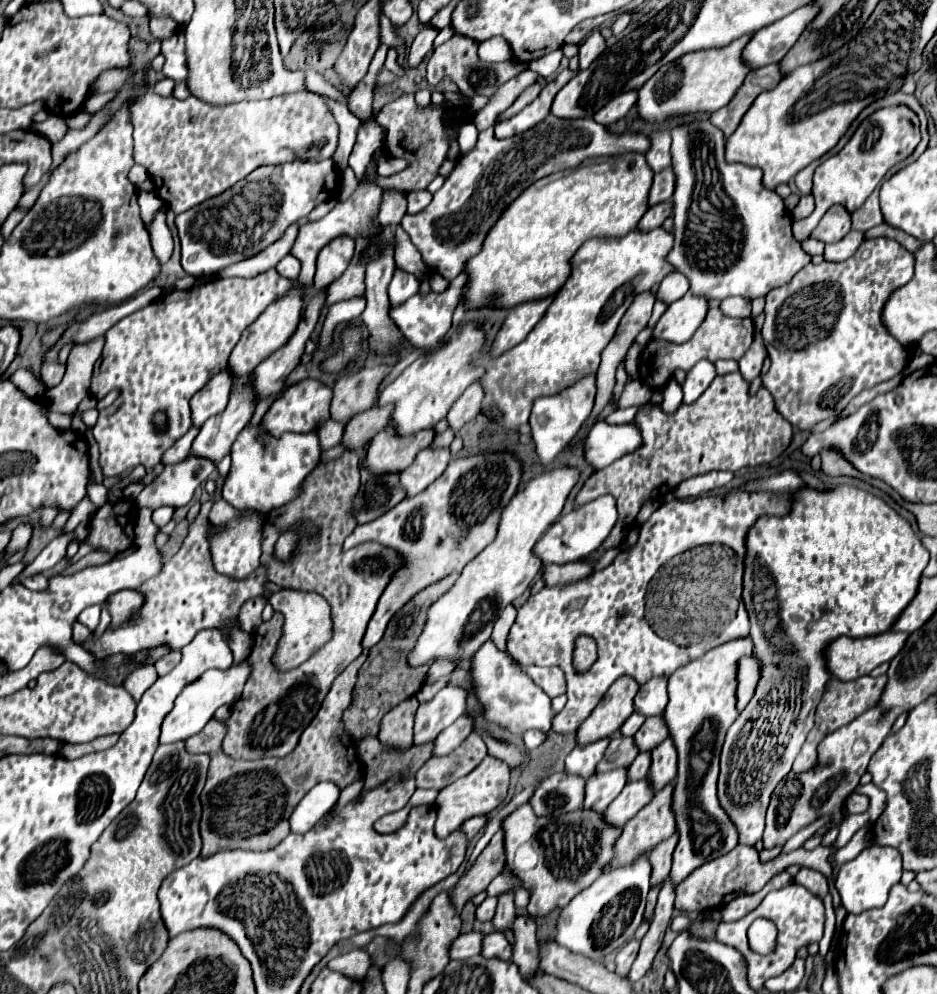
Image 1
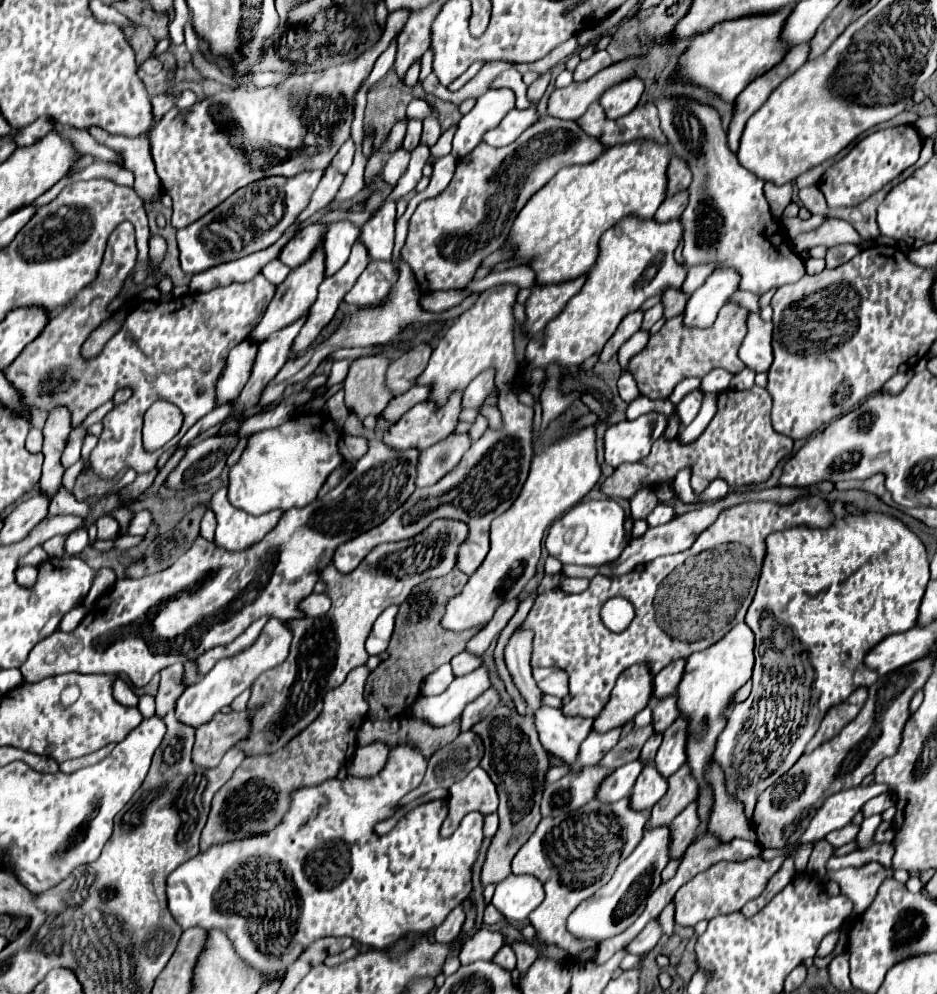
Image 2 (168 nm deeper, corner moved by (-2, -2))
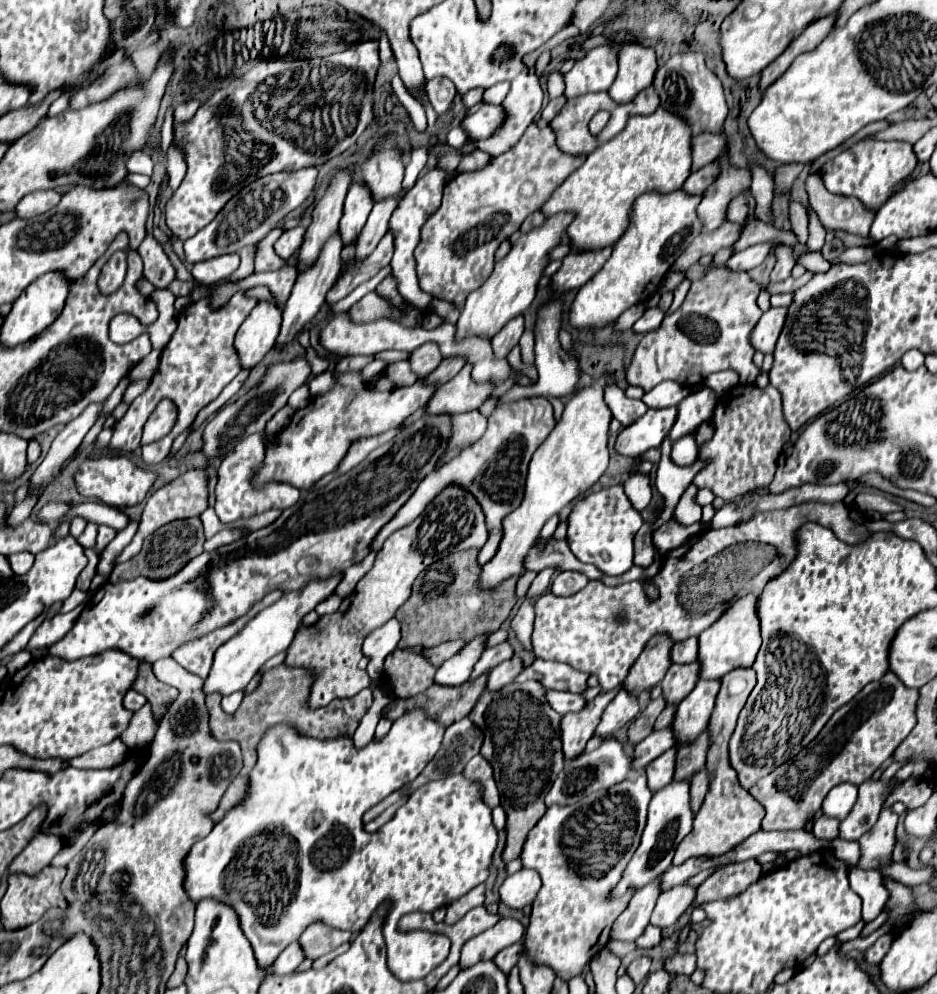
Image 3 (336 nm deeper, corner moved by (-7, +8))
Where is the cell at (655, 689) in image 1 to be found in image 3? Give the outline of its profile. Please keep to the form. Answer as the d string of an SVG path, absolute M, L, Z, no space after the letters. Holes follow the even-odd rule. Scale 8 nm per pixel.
M691 636L689 640L679 640L675 642L671 650L671 660L677 664L689 664L697 660L697 638Z

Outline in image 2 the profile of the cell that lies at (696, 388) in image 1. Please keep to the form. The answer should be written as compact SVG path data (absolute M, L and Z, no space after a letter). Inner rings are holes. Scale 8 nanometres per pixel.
M694 390L690 394L684 396L684 400L678 404L678 416L680 416L680 426L688 426L696 416L698 416L698 410L700 410L700 404L702 404L702 390Z

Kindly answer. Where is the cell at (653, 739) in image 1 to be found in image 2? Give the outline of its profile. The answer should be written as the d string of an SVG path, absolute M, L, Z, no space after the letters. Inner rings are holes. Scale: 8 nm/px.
M668 696L668 698L664 698L664 700L658 700L658 702L654 704L652 716L654 716L654 722L652 722L654 732L662 734L662 732L680 716L680 712L678 712L678 708L676 708L676 696Z

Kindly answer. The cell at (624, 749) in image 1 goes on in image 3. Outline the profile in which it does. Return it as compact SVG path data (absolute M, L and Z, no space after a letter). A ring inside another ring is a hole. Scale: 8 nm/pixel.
M659 696L657 700L651 700L647 704L647 708L641 712L639 718L635 718L631 722L631 726L629 726L631 744L639 744L645 736L649 736L653 732L653 724L655 724L659 712L663 710L663 706L665 706L665 700L663 700L663 696Z

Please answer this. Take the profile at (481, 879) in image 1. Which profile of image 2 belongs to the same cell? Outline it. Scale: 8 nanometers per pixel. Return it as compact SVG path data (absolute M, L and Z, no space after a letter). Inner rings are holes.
M506 706L492 710L490 716L486 716L482 722L472 726L472 732L476 732L484 742L486 752L480 766L494 780L500 796L500 806L498 806L500 828L492 838L492 844L486 852L486 860L480 872L482 886L488 886L502 882L510 874L510 862L514 854L530 838L530 834L536 830L542 818L540 798L544 792L548 758L546 758L546 750L538 740L538 732L534 728L534 716L520 716L516 710L508 710Z

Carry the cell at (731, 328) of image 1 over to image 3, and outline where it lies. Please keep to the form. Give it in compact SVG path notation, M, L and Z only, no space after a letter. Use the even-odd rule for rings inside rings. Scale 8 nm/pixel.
M725 266L711 268L701 280L691 284L679 310L667 314L657 330L643 336L627 368L627 382L641 386L645 392L665 380L697 388L713 372L735 370L741 384L753 384L759 368L753 364L755 348L749 336L763 314L757 306L759 292L761 288L747 272L731 272Z

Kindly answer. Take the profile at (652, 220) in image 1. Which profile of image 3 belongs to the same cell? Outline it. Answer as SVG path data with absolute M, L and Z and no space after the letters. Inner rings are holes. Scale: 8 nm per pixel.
M715 160L703 168L699 168L697 172L693 172L685 184L683 184L683 190L689 192L689 194L703 194L713 182L715 182L715 176L719 176L721 172L721 162Z

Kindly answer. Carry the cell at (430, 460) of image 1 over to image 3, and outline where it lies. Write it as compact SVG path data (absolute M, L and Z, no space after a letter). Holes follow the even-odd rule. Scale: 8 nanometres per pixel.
M479 410L455 414L453 438L449 442L449 448L465 448L467 444L473 444L483 436L485 428L487 428L487 416L483 416Z

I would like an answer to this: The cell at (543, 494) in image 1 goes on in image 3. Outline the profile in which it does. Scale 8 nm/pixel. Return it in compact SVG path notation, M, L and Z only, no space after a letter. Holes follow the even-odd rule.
M605 372L591 386L575 390L571 400L565 404L561 420L557 422L549 438L535 450L531 458L525 498L521 506L503 520L501 546L495 558L483 566L479 586L493 588L509 576L521 576L525 572L523 558L533 546L533 542L539 538L543 524L553 514L559 514L577 496L585 494L607 470L607 464L609 464L607 436L609 436L609 424L611 424L611 410L605 404L603 394L605 394L605 388L611 384L615 384L615 378L609 372Z

